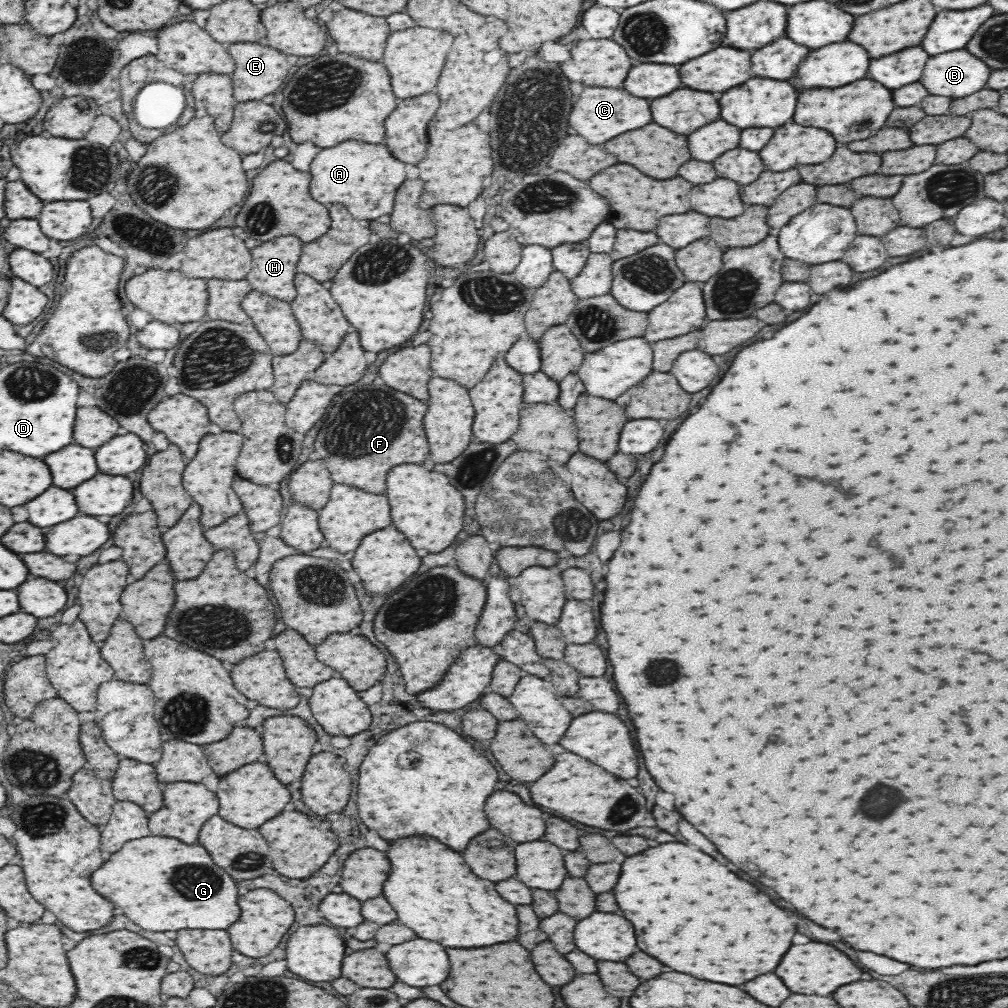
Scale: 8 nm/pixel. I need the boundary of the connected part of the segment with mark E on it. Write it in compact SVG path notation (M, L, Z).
M263 41L228 43L226 50L235 60L235 70L231 75L233 97L238 103L260 101L265 95L276 92L282 86L282 82L288 80L291 75L287 56Z

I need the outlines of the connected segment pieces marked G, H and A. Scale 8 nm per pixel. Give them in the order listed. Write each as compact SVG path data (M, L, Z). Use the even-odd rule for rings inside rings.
M148 836L126 842L120 852L112 854L94 874L92 888L104 898L112 900L116 906L124 908L124 916L136 922L141 929L153 933L179 931L182 928L208 928L208 930L226 930L232 922L240 918L240 908L236 904L238 890L236 882L212 862L210 854L202 846L182 844L176 838L166 836Z
M284 236L284 238L274 238L270 242L264 242L252 250L254 266L247 276L247 280L252 285L252 289L267 294L269 297L277 298L291 303L296 298L295 274L297 264L300 260L303 244L296 236Z
M342 142L334 148L326 148L312 160L310 166L312 182L310 194L314 200L340 202L348 206L350 214L360 220L376 220L382 214L390 214L394 206L394 194L398 186L406 180L404 164L396 160L386 146L366 144L366 142Z

